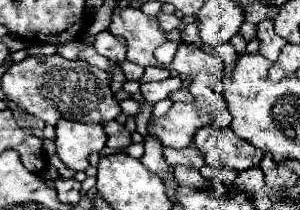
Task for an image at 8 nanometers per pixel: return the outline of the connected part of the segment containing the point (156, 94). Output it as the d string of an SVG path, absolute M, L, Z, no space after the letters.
M168 77L164 81L156 81L156 83L142 83L140 85L140 91L142 91L142 97L148 101L148 103L158 103L162 99L166 99L170 93L182 89L182 79L180 77Z

